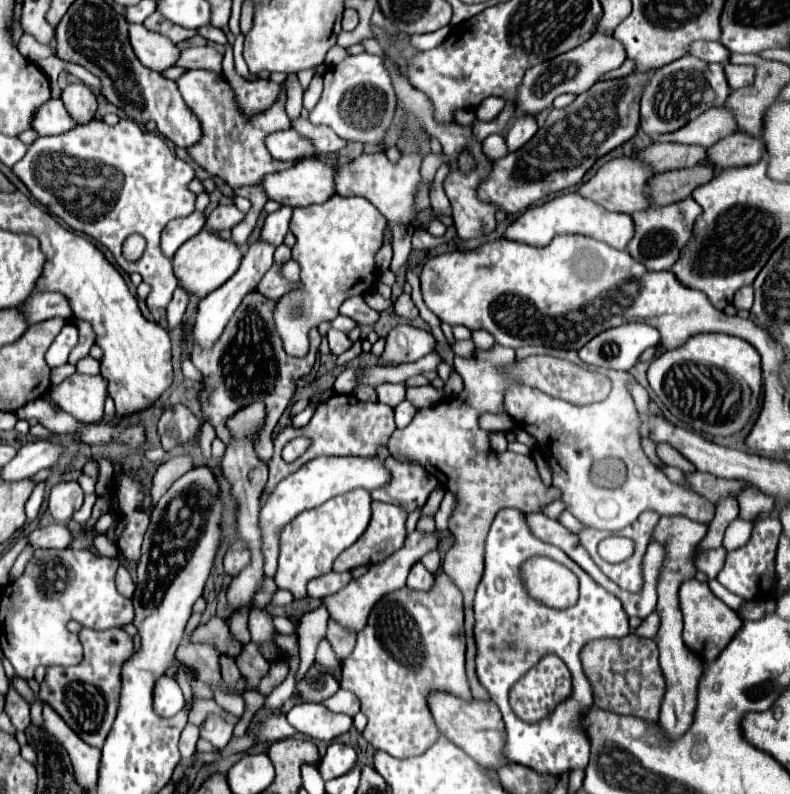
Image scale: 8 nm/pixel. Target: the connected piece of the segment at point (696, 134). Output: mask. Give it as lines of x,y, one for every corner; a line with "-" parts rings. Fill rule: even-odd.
715,107
711,111
705,111
699,115
699,119
693,119
679,131
659,135
655,137
657,143
681,143
681,145
701,145
711,147
719,139
735,133
735,119
725,107

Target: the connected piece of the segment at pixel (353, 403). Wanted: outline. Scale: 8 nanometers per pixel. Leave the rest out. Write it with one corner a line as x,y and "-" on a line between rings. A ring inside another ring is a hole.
333,395
329,401
321,403
317,407
317,411
313,413
311,421
301,427
301,429
293,429
291,425
287,429
283,429
279,433
279,437
275,439
275,455
269,463
269,481
265,483
263,495
261,495
261,507
265,505
267,497
271,495
271,491
275,489
275,485
285,479
287,475
295,473
301,465
305,465
307,461
321,457
321,455
359,455
359,457
373,457
377,453
379,443
387,443
389,435
395,431
395,421
393,421
393,409
389,405
383,403
365,403
365,401
357,401
353,395
-
295,437
307,437
311,439
309,449
291,463
285,463
281,459
281,449

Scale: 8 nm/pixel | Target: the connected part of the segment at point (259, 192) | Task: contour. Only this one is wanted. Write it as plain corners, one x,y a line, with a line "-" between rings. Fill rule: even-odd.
261,185
241,187
241,189
235,189
235,193
237,193
237,195
241,195
241,197
247,197
251,203
253,203
253,199
259,199
259,201
263,201
263,205
267,203
267,195
265,195
265,191
263,191
263,187
261,187

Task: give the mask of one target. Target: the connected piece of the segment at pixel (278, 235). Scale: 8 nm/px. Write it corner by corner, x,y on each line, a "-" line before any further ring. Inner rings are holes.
281,207
279,211
267,215
263,231
261,231
261,239
267,243
275,243
281,245
287,231
289,231
289,221
291,221
293,209
291,207

